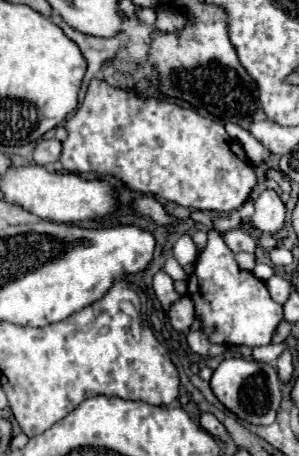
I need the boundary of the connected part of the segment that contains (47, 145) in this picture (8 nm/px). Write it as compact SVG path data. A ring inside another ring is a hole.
M42 139L34 149L34 163L36 165L50 165L60 157L62 143L58 139Z

